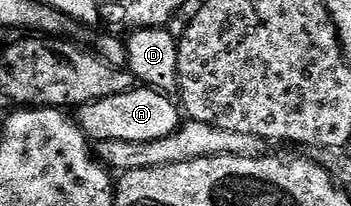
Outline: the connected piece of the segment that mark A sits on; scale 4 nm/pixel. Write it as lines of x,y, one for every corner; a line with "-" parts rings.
133,88
118,96
106,96
79,107
78,121
84,135
93,143
110,140
149,142
170,136
182,125
182,110
167,93
151,88

